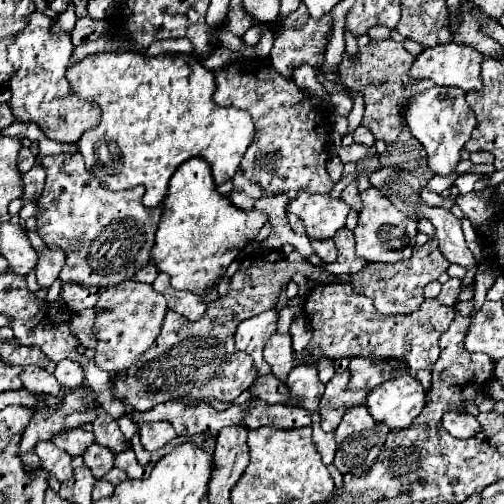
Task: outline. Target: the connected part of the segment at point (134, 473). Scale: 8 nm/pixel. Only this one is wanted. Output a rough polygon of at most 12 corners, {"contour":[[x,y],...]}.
{"contour":[[131,448],[115,454],[115,468],[129,478],[147,478],[151,466],[139,466]]}

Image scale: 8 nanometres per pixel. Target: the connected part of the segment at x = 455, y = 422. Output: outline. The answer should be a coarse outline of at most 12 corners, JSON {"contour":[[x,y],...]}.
{"contour":[[447,412],[443,428],[455,438],[471,438],[479,422],[471,414]]}

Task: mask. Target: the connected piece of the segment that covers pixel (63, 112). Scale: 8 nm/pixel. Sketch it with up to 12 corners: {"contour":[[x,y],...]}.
{"contour":[[34,11],[7,58],[9,106],[51,140],[71,144],[99,122],[73,96],[71,33]]}

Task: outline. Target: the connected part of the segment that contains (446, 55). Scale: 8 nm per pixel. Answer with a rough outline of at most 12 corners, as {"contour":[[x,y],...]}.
{"contour":[[455,42],[425,48],[409,74],[479,90],[483,54]]}

